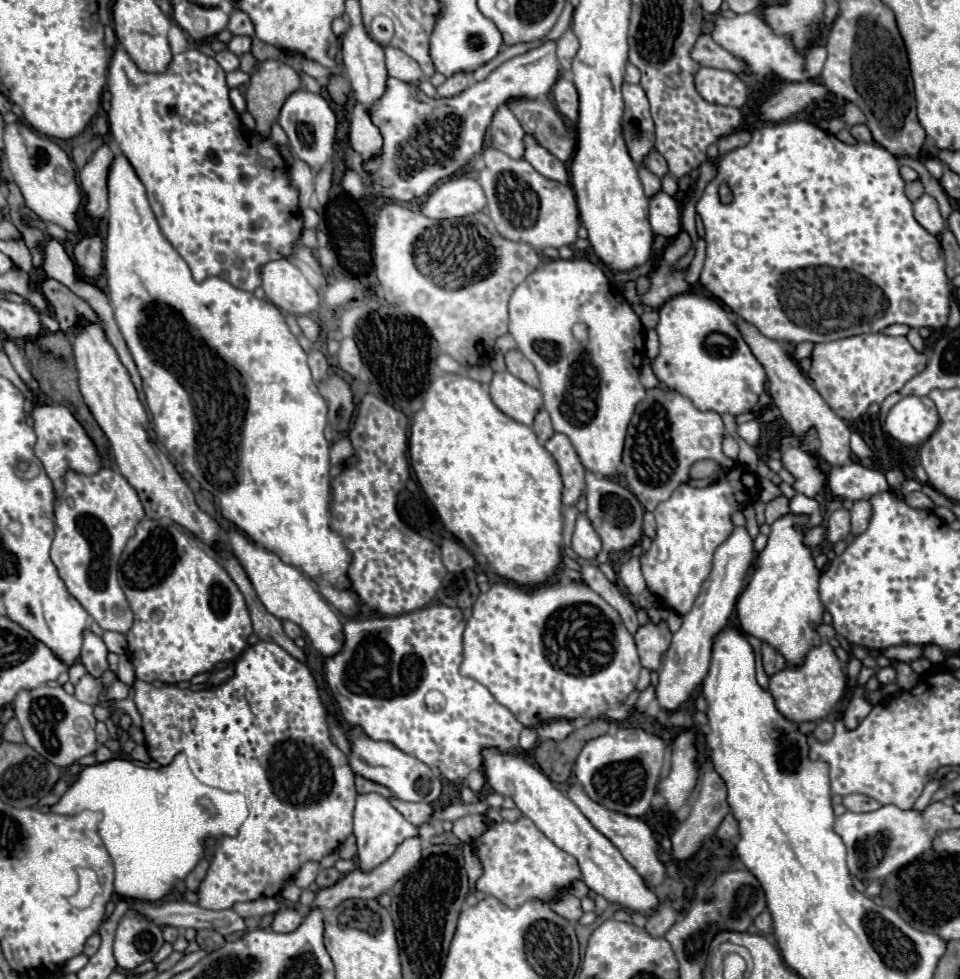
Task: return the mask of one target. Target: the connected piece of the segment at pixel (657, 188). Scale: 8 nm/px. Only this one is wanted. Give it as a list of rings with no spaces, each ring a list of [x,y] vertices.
[[[640,167],[640,169],[638,169],[638,173],[640,173],[642,185],[644,185],[644,193],[646,193],[646,197],[648,197],[648,199],[652,199],[656,193],[660,193],[660,191],[662,191],[660,179],[658,179],[654,173],[650,173],[646,167]]]

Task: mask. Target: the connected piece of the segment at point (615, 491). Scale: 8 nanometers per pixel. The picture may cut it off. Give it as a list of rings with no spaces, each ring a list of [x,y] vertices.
[[[586,473],[586,501],[588,501],[588,519],[596,533],[602,539],[602,549],[606,553],[632,549],[642,539],[642,517],[644,507],[634,497],[634,493],[610,479],[598,479],[592,473]]]

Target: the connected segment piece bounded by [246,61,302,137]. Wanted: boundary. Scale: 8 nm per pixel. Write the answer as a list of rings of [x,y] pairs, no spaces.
[[[264,61],[256,67],[256,71],[250,75],[250,83],[246,89],[246,103],[248,103],[248,111],[256,119],[256,133],[258,135],[266,137],[270,133],[270,125],[278,119],[286,97],[300,87],[302,87],[300,75],[282,61]]]

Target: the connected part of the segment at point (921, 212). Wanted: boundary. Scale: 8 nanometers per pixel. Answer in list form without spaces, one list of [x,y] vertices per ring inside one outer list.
[[[924,193],[918,201],[914,201],[914,217],[932,235],[940,235],[944,229],[944,219],[938,211],[938,201],[932,195]]]

